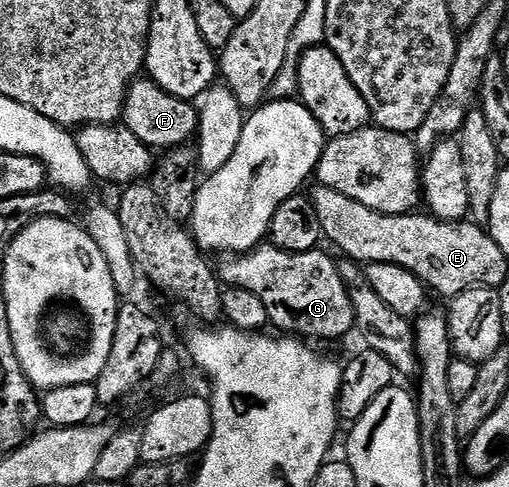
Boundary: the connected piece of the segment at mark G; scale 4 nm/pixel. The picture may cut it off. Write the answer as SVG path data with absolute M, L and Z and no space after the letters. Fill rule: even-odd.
M263 242L258 245L257 248L253 248L249 252L234 254L223 260L226 261L224 261L222 265L219 263L216 268L219 281L227 288L239 288L240 290L248 290L250 293L256 294L256 298L260 298L260 302L264 302L264 306L268 306L270 324L273 325L273 327L278 327L279 330L282 331L282 334L293 334L295 337L309 338L311 341L314 341L338 340L341 336L346 336L349 332L351 334L355 331L352 302L348 296L345 282L341 280L335 258L333 259L330 256L325 256L325 254L322 253L322 250L315 250L313 252L285 252L284 250L274 247L274 245L269 242Z

